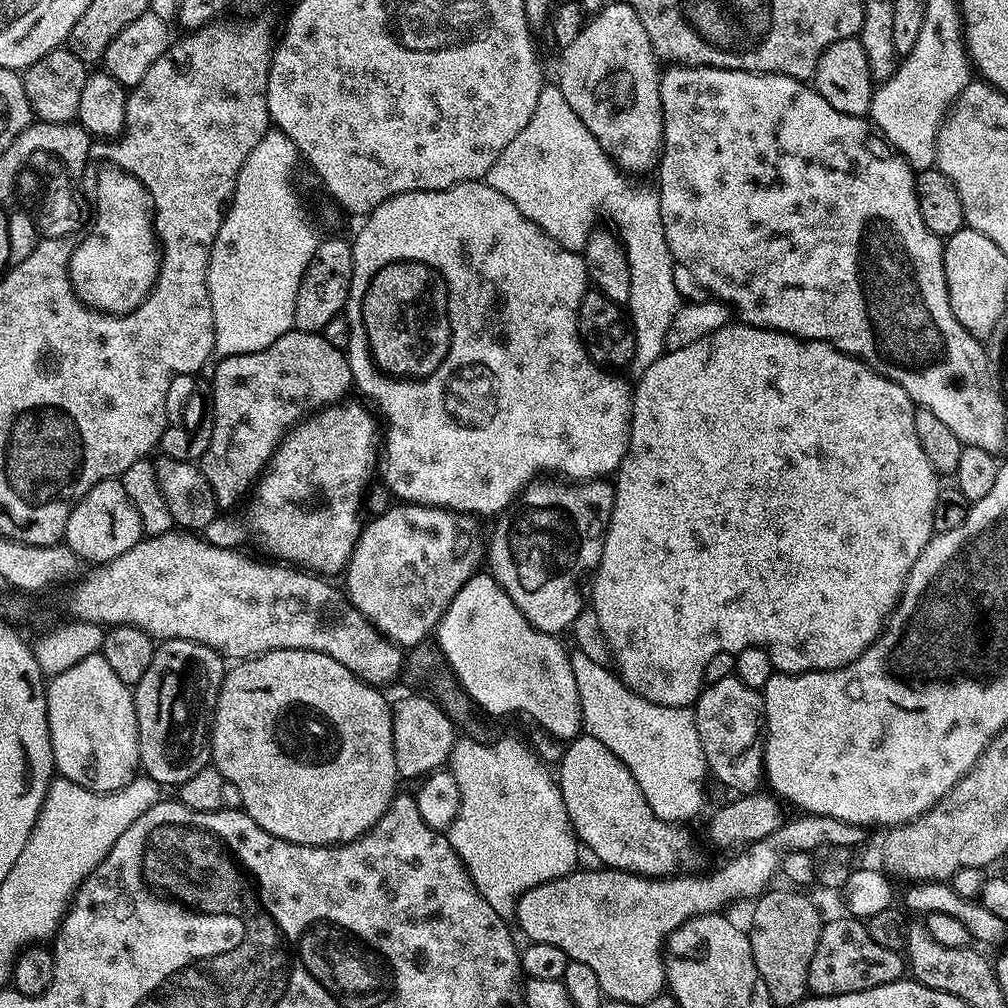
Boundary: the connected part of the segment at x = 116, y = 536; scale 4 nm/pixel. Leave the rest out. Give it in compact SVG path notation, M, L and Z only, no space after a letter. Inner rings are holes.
M119 479L103 480L93 486L83 498L72 507L70 518L64 527L63 543L68 545L70 551L81 561L92 563L92 566L108 564L114 558L126 554L130 546L134 546L144 536L142 518L138 510L134 510L134 502L130 502L130 497L126 495L126 490L122 490Z

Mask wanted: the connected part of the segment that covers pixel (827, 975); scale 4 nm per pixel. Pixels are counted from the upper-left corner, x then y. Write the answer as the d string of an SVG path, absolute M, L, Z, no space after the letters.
M847 919L832 920L829 924L827 921L820 929L818 950L814 950L808 975L808 991L812 996L855 996L862 990L886 986L905 975L906 960L901 953L878 946L859 919Z

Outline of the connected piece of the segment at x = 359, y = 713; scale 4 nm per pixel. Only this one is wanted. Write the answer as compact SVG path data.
M274 648L260 656L233 663L225 671L216 712L212 716L211 763L224 775L225 781L231 787L232 784L236 787L242 811L250 818L254 818L254 822L258 822L258 826L262 826L262 830L266 830L271 836L315 848L349 844L351 840L366 835L376 825L378 818L386 814L386 810L392 805L392 799L398 795L392 709L389 701L384 701L384 696L380 692L383 691L379 687L367 684L365 680L360 680L350 670L346 670L342 662L334 662L334 658L326 654L305 648Z

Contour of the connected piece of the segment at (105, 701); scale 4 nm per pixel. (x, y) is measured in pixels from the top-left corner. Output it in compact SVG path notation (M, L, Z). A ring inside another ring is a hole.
M100 652L82 658L82 662L62 670L47 681L48 729L52 743L52 762L55 771L70 782L88 788L91 792L116 792L135 780L140 768L140 739L136 717L136 697L133 689L110 667Z

